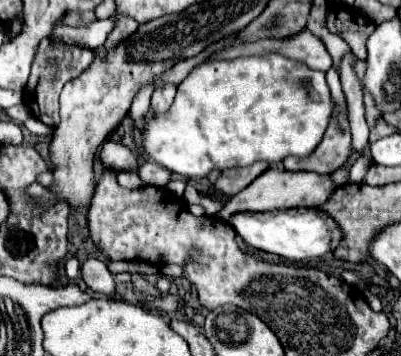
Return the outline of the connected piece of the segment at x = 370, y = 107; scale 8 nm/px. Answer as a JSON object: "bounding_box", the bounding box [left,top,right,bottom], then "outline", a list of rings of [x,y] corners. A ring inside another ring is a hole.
{"bounding_box":[364,92,380,128],"outline":[[[366,92],[366,96],[364,96],[364,102],[366,102],[366,120],[368,120],[368,126],[374,128],[376,120],[380,118],[380,112],[374,108],[374,104],[372,104],[372,96],[368,96],[368,92]]]}

